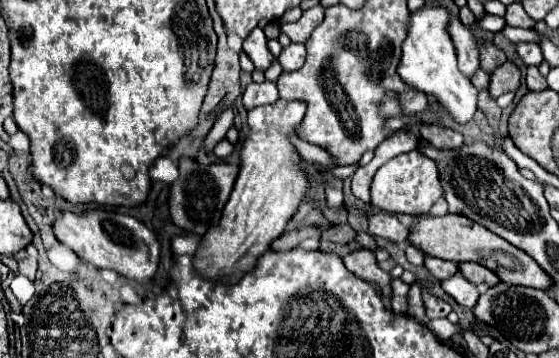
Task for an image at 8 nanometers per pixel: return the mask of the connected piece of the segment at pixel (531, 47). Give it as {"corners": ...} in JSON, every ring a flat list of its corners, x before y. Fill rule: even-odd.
{"corners":[[533,41,531,43,515,43,515,51,527,67,529,65,539,65,543,61,543,53,541,53,539,45,533,43]]}

